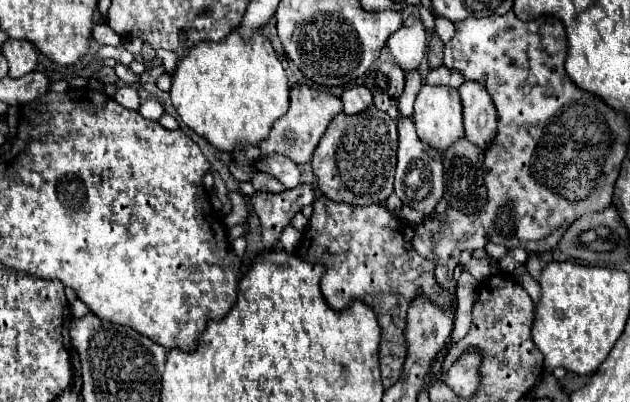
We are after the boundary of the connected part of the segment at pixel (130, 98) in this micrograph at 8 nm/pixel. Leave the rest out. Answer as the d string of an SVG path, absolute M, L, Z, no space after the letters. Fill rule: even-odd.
M123 86L123 88L117 88L115 94L113 94L113 100L119 102L121 106L129 108L129 110L139 110L139 96L137 96L137 90L131 88L131 86Z

